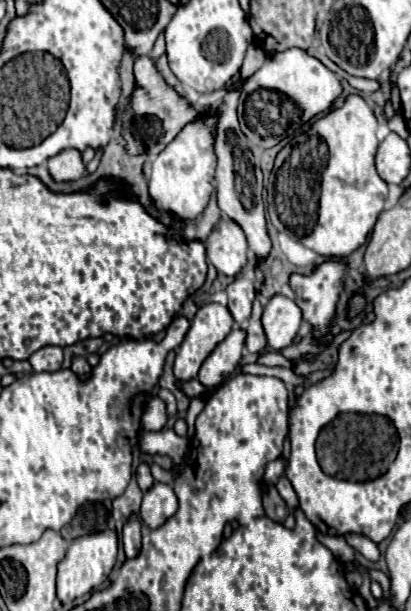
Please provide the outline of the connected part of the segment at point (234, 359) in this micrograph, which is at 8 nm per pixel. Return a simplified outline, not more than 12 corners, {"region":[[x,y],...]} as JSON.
{"region":[[246,331],[230,335],[204,361],[198,381],[216,387],[240,367]]}

